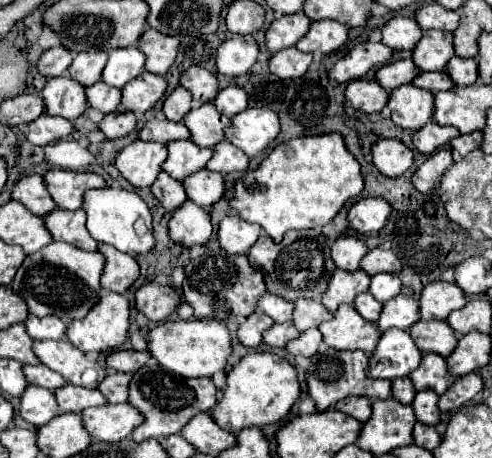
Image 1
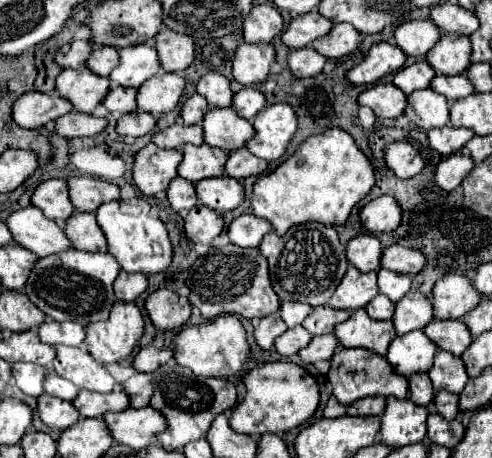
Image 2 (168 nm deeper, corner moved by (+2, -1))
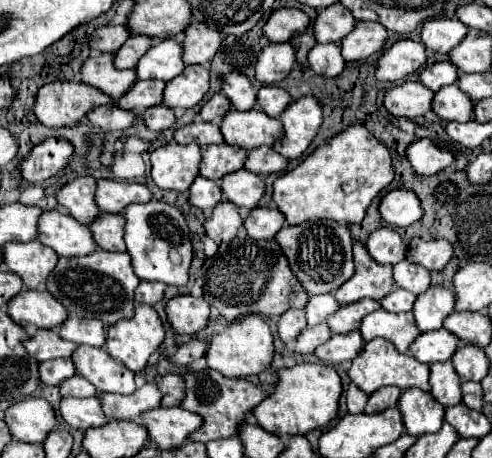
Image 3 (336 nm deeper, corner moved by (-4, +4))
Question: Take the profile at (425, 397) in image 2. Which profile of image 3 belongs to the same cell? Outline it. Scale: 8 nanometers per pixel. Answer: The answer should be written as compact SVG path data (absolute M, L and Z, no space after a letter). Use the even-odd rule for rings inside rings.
M451 361L445 363L433 363L431 365L431 395L445 407L459 405L463 399L461 393L461 377L455 371Z

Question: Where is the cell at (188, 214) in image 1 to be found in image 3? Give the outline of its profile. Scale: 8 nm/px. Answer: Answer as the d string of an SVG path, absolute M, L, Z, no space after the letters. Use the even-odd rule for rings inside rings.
M221 201L213 209L213 215L205 221L205 231L207 231L207 237L211 237L215 243L223 243L223 241L235 239L241 225L243 225L243 219L235 203Z

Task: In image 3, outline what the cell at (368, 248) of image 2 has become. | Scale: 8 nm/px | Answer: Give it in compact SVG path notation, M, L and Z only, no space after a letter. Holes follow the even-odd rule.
M381 227L373 231L367 239L367 251L377 263L389 263L395 265L405 259L407 255L407 243L401 239L401 235L389 227Z

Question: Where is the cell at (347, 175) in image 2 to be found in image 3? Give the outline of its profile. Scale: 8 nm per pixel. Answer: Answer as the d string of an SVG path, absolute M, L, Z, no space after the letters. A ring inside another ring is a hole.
M353 125L329 143L317 147L303 163L283 173L275 181L273 201L285 213L289 225L309 219L331 219L337 223L361 223L371 201L393 181L391 155L363 125Z

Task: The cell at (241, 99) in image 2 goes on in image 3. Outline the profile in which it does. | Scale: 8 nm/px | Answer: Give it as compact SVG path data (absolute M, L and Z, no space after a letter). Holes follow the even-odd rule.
M263 85L257 91L257 107L273 117L279 117L291 101L293 101L293 97L277 85Z

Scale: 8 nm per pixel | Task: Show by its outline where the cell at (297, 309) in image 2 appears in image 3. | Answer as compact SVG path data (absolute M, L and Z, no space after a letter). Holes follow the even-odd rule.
M311 295L307 307L305 307L305 313L307 313L307 323L313 327L313 325L319 325L323 321L327 321L327 317L331 317L341 305L337 303L337 299L333 295Z

